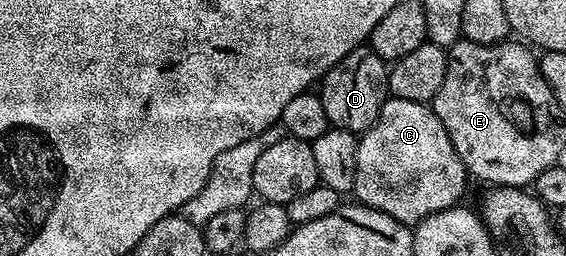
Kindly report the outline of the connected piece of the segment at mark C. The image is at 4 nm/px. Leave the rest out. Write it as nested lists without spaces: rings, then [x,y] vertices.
[[[392,96],[382,106],[376,121],[356,141],[355,199],[367,208],[390,214],[390,218],[403,224],[416,226],[428,216],[457,207],[463,201],[460,199],[463,198],[468,183],[468,171],[454,150],[454,142],[450,142],[450,134],[446,134],[446,126],[442,126],[438,114],[434,114],[428,104],[406,102]]]

